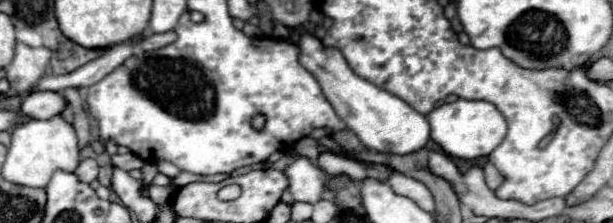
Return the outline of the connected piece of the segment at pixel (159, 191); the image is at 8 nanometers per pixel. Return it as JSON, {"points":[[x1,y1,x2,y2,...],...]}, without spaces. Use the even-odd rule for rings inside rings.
{"points":[[149,186,149,192,151,192,151,199,157,205,166,202,171,195,167,186]]}

